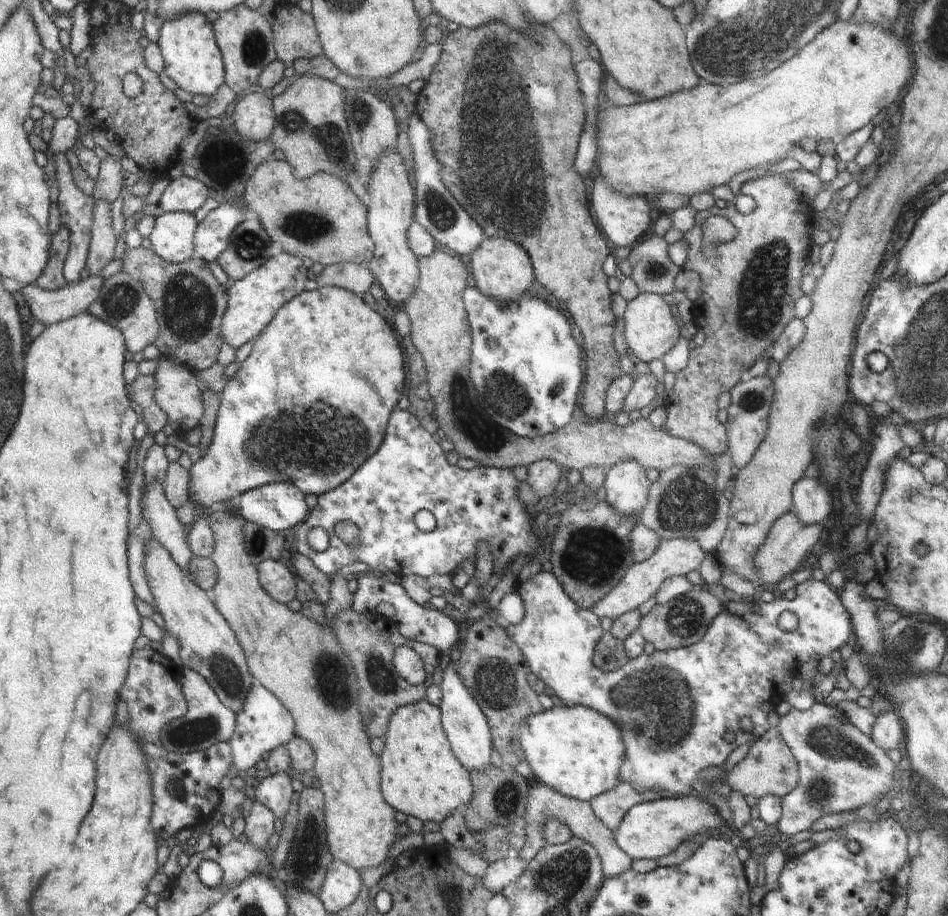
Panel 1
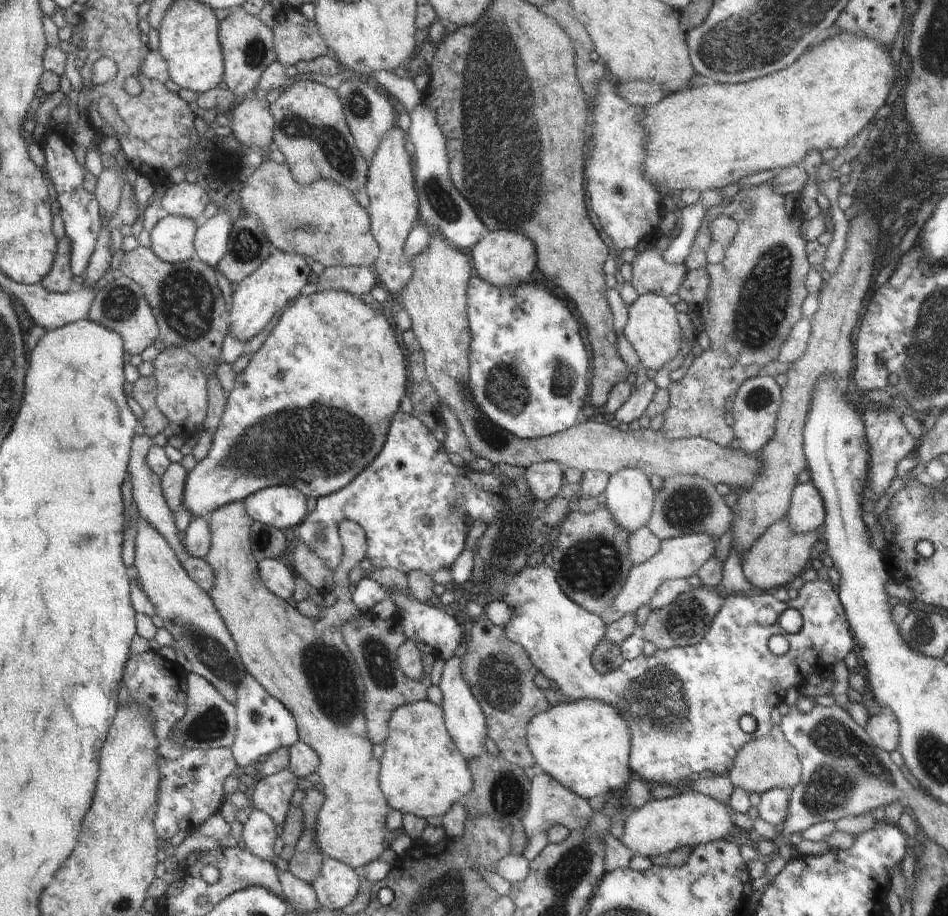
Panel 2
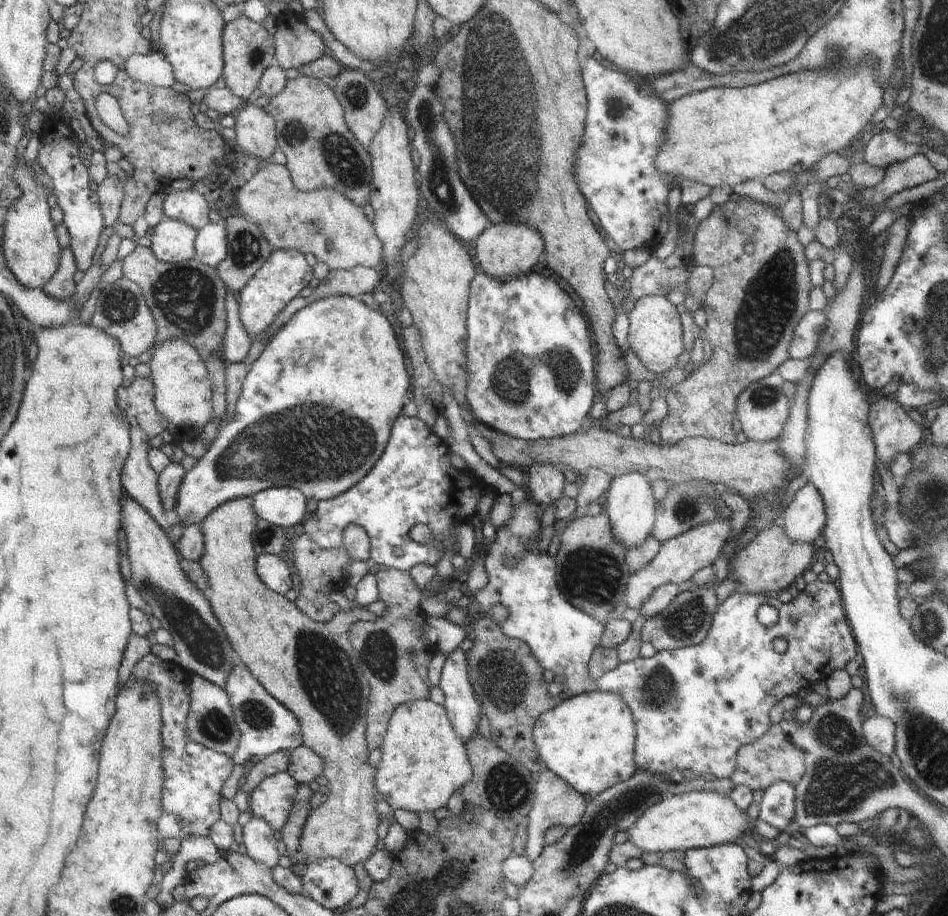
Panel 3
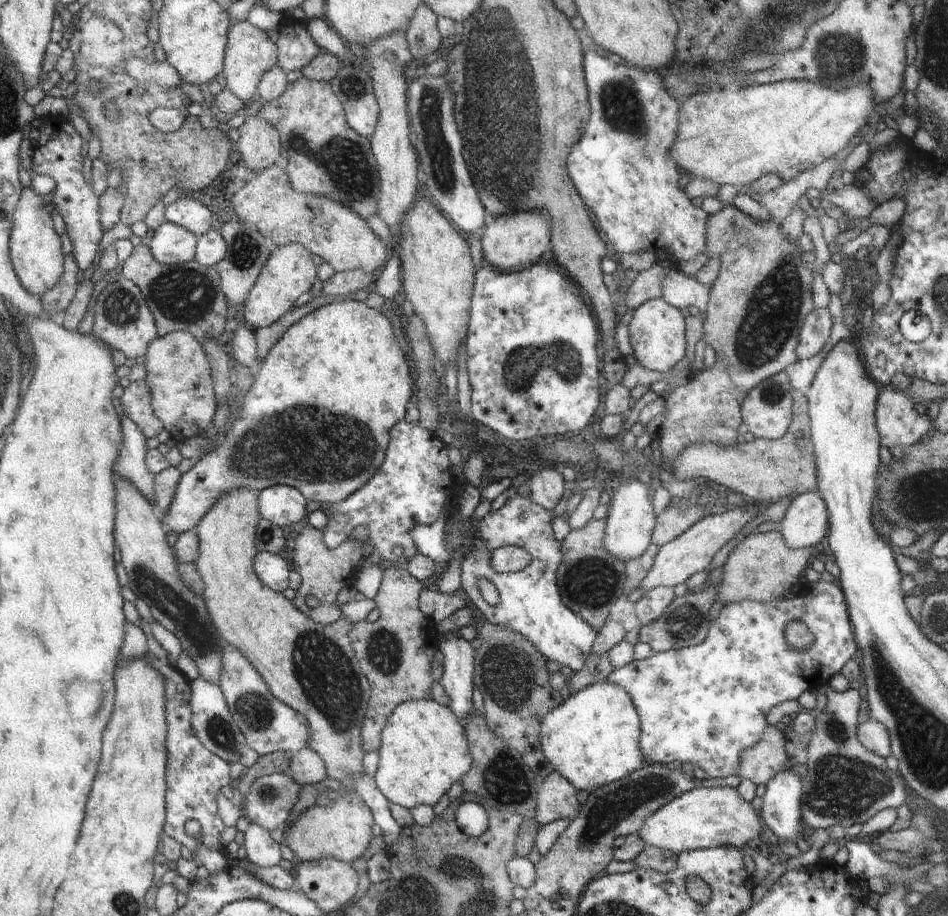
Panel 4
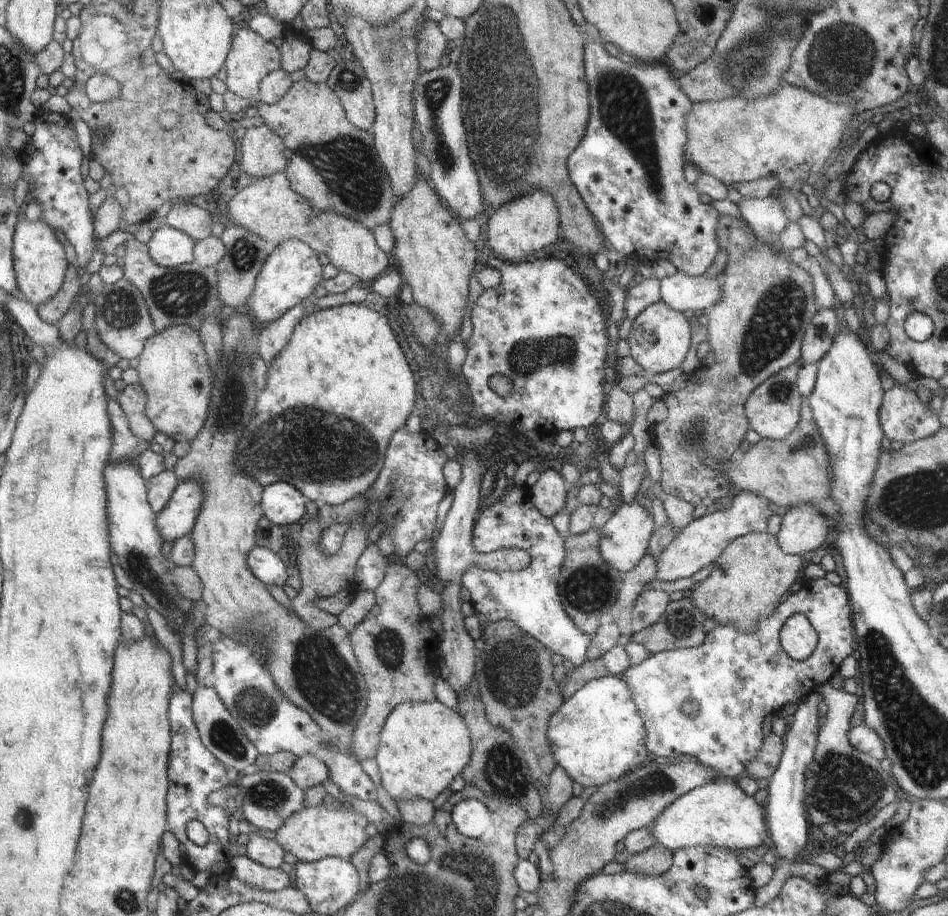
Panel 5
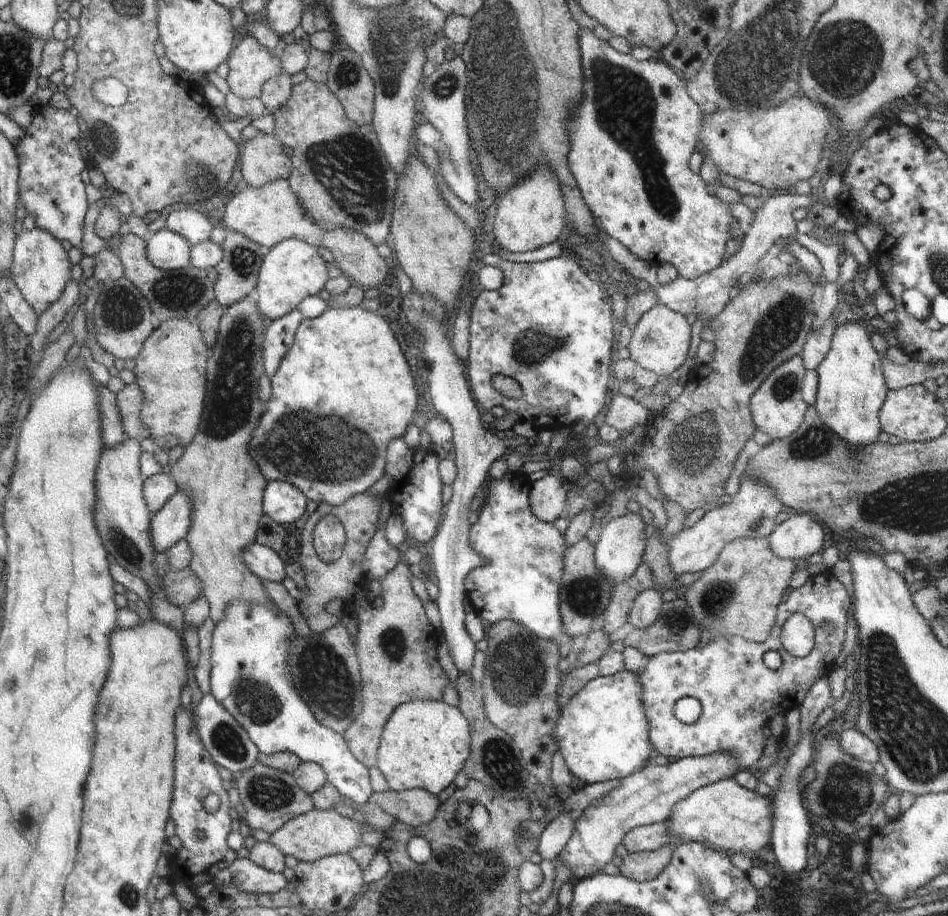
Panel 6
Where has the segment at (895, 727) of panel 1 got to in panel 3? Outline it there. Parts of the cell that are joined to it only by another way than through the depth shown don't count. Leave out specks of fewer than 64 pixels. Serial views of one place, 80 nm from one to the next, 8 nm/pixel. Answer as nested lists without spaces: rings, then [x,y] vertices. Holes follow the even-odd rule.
[[[874,715],[863,719],[862,723],[864,740],[880,751],[883,755],[890,757],[896,750],[896,730],[894,721],[880,715]]]

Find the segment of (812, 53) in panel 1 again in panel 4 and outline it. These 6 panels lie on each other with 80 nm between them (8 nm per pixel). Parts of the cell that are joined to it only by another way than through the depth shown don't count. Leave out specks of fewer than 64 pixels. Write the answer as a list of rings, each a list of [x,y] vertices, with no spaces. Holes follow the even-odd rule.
[[[810,80],[699,91],[680,102],[680,132],[669,156],[677,164],[678,170],[719,186],[739,188],[768,174],[778,174],[784,183],[791,182],[799,173],[813,170],[829,160],[830,156],[837,157],[836,152],[840,152],[864,124],[868,110],[874,106],[872,98],[874,94],[868,84],[842,91]]]

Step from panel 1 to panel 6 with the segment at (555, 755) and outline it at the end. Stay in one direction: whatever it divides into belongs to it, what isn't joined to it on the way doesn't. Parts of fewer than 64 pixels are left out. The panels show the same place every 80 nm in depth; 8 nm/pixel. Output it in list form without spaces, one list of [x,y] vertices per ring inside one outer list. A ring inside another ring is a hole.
[[[624,668],[616,674],[592,679],[567,702],[555,726],[555,738],[572,778],[576,776],[584,784],[601,783],[629,777],[645,768],[648,760],[655,755],[649,738],[651,728],[645,713],[641,679],[637,673]]]

